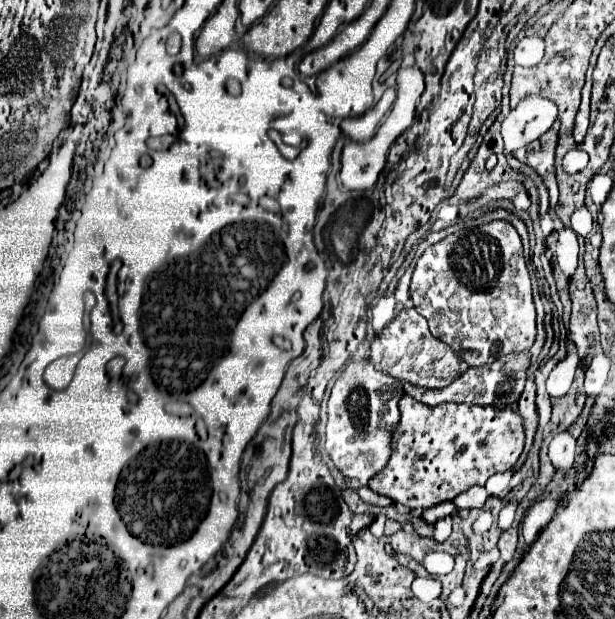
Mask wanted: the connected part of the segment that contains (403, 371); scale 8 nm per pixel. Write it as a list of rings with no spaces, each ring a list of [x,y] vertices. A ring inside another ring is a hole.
[[[402,309],[370,345],[372,355],[370,361],[376,369],[400,379],[402,383],[414,383],[418,387],[426,389],[440,389],[450,385],[454,379],[460,377],[460,373],[468,371],[468,363],[464,363],[446,343],[432,337],[426,319],[414,309]]]

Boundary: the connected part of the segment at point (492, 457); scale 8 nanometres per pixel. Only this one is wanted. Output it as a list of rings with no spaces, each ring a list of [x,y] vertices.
[[[404,395],[398,407],[400,421],[396,425],[396,431],[392,433],[392,455],[388,459],[388,465],[368,481],[368,487],[408,509],[430,509],[438,503],[452,501],[458,493],[470,489],[472,485],[486,485],[488,477],[492,477],[494,473],[512,469],[524,449],[524,423],[516,405],[508,405],[504,409],[492,405],[480,407],[470,403],[442,403],[430,407]]]

